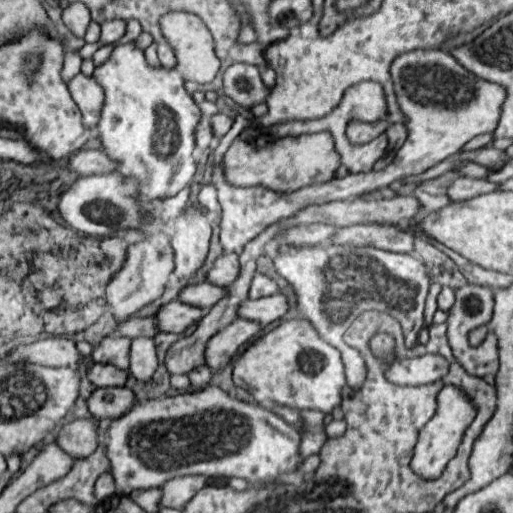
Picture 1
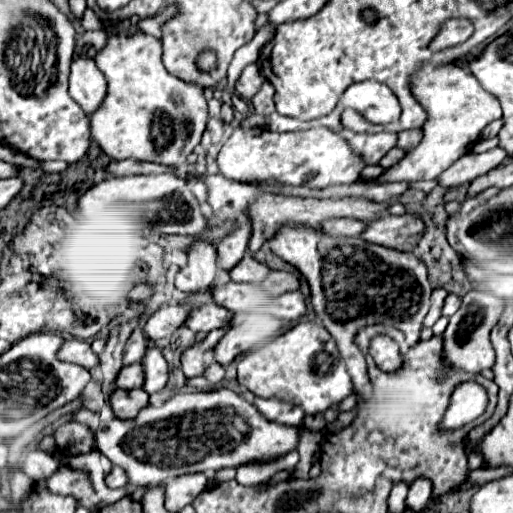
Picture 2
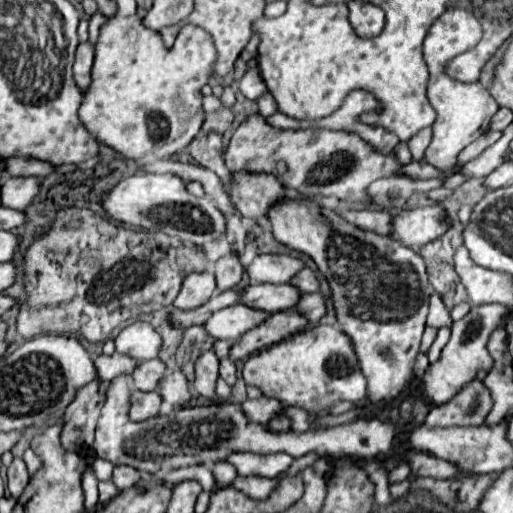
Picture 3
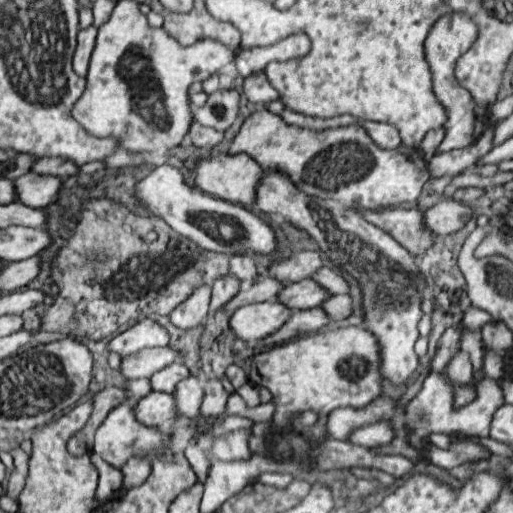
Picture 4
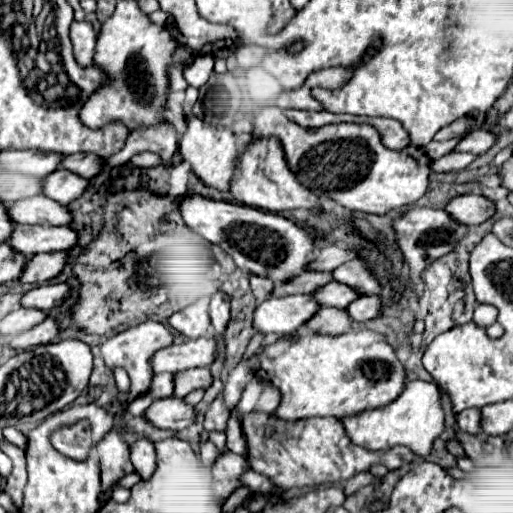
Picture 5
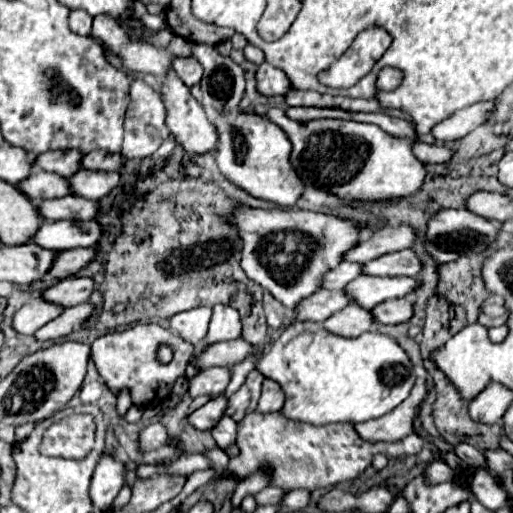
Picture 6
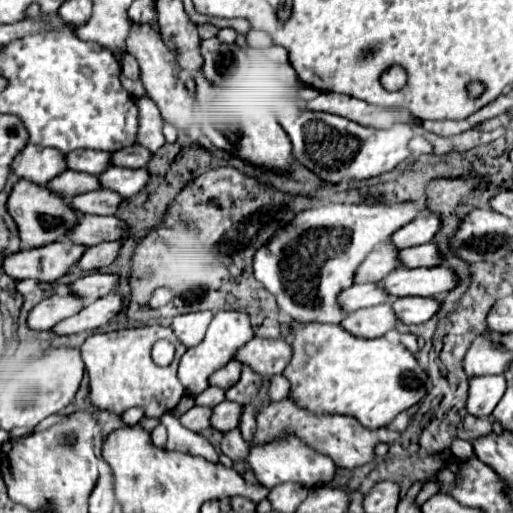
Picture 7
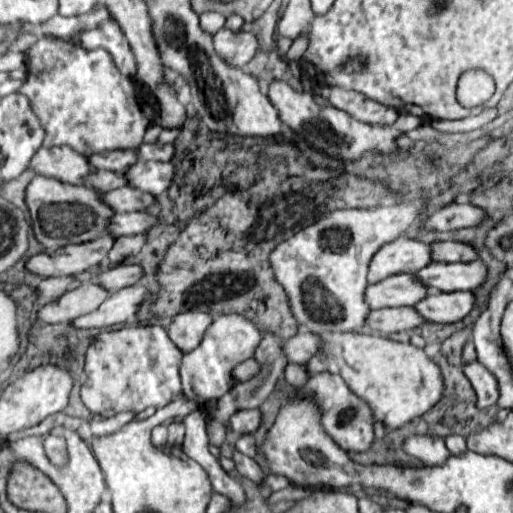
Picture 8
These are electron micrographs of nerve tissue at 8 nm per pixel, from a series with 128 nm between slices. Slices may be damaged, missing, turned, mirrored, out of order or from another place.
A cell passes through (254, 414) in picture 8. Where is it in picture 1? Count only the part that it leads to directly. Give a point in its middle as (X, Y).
(109, 404)

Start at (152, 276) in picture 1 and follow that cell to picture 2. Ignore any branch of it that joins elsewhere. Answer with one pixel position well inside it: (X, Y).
(211, 431)

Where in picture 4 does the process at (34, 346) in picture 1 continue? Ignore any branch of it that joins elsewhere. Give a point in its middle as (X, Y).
(153, 359)

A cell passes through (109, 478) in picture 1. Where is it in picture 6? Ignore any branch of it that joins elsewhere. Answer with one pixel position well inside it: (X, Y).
(155, 436)

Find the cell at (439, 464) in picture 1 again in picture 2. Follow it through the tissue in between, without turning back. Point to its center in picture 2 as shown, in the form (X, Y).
(469, 403)

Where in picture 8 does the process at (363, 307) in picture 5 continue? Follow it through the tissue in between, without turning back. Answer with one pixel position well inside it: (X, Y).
(450, 307)

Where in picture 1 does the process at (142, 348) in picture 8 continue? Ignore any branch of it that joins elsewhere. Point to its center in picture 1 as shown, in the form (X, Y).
(115, 350)

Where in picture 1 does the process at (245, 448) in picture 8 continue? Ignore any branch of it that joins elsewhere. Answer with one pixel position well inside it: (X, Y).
(200, 377)

